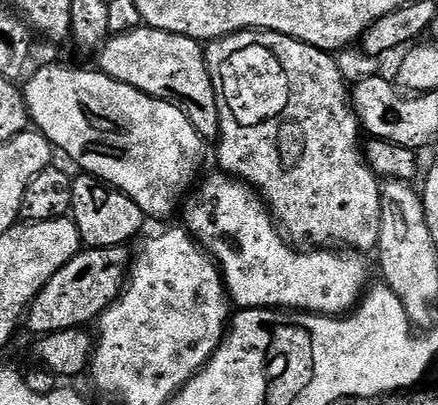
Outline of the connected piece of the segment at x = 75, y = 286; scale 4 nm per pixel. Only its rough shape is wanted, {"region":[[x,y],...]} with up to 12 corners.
{"region":[[87,247],[27,308],[35,337],[83,329],[123,294],[133,255]]}

